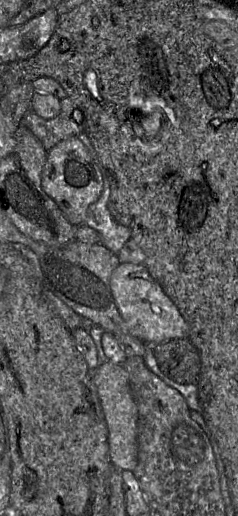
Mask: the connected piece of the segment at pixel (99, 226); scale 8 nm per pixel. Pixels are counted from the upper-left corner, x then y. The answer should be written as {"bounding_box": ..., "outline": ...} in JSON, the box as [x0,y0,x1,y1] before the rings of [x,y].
{"bounding_box":[84,168,131,254],"outline":[[[101,168],[103,176],[103,191],[99,199],[89,206],[84,225],[96,230],[103,246],[118,254],[123,245],[131,238],[131,230],[117,223],[108,209],[110,183],[107,174]]]}

